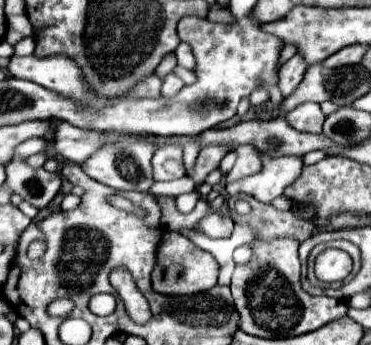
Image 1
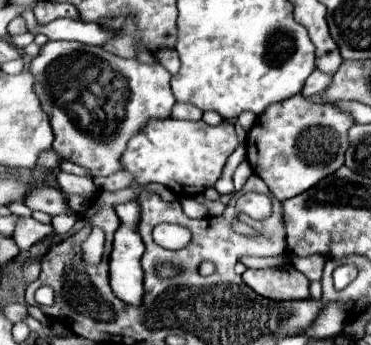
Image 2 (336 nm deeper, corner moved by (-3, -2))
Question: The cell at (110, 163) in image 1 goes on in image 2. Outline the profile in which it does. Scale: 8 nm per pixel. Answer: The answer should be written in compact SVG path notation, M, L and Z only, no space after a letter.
M46 42L40 54L32 58L30 72L34 74L34 92L40 98L42 110L48 114L54 130L54 152L62 160L70 160L84 166L92 178L110 176L122 170L122 152L134 132L140 132L152 118L168 118L176 98L170 88L170 72L162 64L142 64L138 60L126 60L114 56L98 46L86 46L80 42Z

